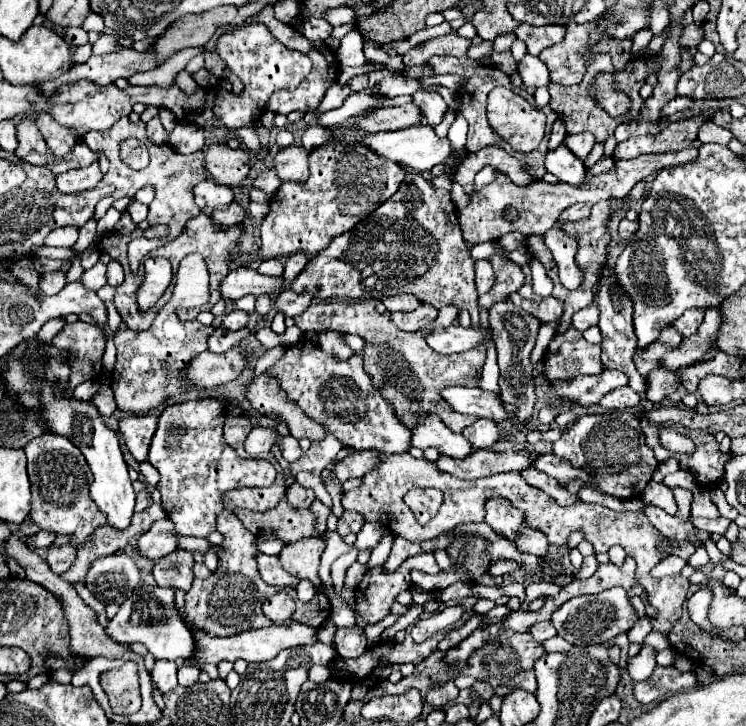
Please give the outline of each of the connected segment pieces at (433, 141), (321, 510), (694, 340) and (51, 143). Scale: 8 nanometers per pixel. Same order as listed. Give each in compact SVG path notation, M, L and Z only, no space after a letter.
M417 124L417 126L409 126L403 130L395 130L395 132L379 132L379 134L369 134L363 140L359 140L359 144L367 146L371 152L375 152L377 156L383 156L399 166L407 166L415 172L427 172L437 164L445 164L445 158L451 154L451 146L447 138L437 138L437 134L433 132L431 126L425 124Z
M315 500L311 504L311 512L315 514L315 538L321 538L327 532L327 516L329 516L329 508L325 504L321 504L319 500Z
M719 308L705 310L705 320L699 326L697 334L693 334L691 338L685 338L677 348L669 350L661 358L659 368L675 370L675 368L681 368L685 364L699 362L711 350L713 340L715 340L717 332L719 332L719 324L721 324L721 312L719 312Z
M47 114L37 116L37 128L41 130L41 134L43 134L49 150L55 156L65 156L67 152L71 152L73 144L79 142L79 138L75 136L75 132L71 132L69 128L63 128L55 120L51 120L51 116L47 116Z

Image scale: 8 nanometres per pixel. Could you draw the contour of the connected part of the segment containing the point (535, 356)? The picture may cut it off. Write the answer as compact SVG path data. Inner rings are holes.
M555 321L541 325L539 329L535 348L533 349L533 352L531 352L531 364L534 368L534 373L536 372L535 376L539 375L536 370L537 362L544 357L544 352L546 352L558 326L559 322Z

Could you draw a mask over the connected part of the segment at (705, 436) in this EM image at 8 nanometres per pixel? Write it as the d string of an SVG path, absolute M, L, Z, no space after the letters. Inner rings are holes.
M673 426L673 428L681 434L687 434L697 446L691 456L677 454L679 468L691 472L703 488L715 486L725 474L725 464L729 460L729 454L721 454L717 440L709 432L687 430L687 428L681 428L681 426Z

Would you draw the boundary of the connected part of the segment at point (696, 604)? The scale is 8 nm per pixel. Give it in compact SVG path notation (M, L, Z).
M702 587L687 600L687 609L690 615L693 613L693 620L700 628L713 634L714 628L706 616L706 610L708 609L711 600L711 590L708 587Z

